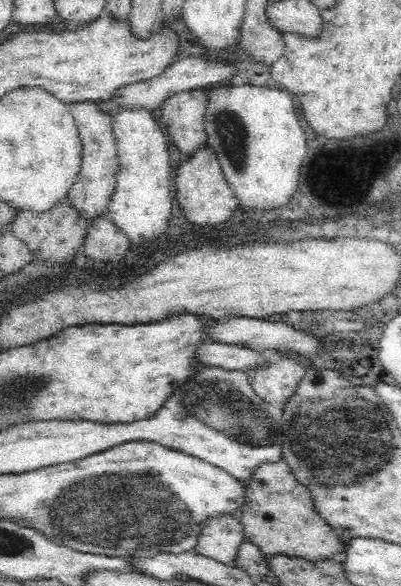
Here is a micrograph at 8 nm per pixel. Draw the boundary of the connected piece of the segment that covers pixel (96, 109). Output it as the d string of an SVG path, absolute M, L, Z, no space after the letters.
M84 101L74 103L71 109L82 142L82 157L80 171L76 175L76 181L68 189L67 198L72 207L75 207L80 215L88 220L107 211L110 198L114 193L118 171L117 139L113 136L111 114L100 108L98 104L97 101Z

